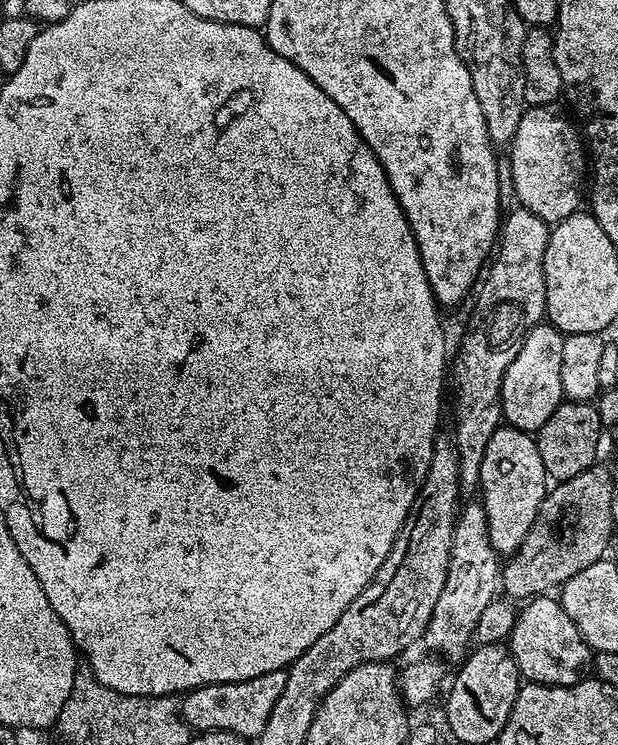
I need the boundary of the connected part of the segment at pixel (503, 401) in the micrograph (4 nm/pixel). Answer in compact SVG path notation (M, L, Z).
M547 322L535 324L526 334L526 342L522 342L522 350L514 357L514 362L506 366L506 374L502 378L502 390L500 391L500 411L502 420L507 427L517 428L523 432L539 433L542 426L558 410L558 406L565 403L566 397L562 390L562 346L564 345L565 333L560 332Z

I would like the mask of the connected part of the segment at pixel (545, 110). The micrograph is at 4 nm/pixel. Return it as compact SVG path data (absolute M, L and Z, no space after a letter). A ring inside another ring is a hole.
M556 104L527 107L508 146L517 203L549 224L564 221L570 214L579 211L584 196L582 180L584 178L585 181L588 170L588 156L581 133L559 108Z

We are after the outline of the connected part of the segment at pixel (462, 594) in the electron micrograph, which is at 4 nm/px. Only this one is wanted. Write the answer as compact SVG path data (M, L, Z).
M465 503L456 517L446 586L442 586L442 594L438 594L438 602L434 605L434 614L430 614L430 622L424 631L422 644L441 652L436 654L445 661L463 661L473 643L472 635L474 626L478 626L478 617L482 615L482 610L486 610L486 606L490 606L492 600L497 599L501 580L502 560L492 549L488 537L488 519L483 503Z

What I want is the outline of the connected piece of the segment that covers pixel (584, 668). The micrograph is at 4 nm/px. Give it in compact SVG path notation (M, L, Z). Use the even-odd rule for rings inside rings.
M555 595L533 596L517 611L514 630L506 647L518 666L521 677L533 684L570 686L585 679L593 671L594 653L591 646L578 634L578 626L570 622L570 614L560 605Z

